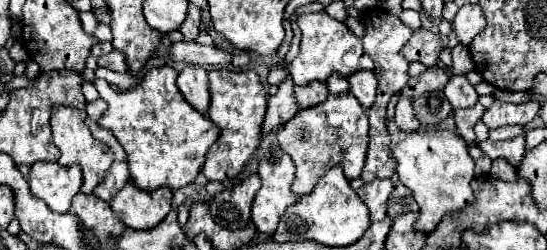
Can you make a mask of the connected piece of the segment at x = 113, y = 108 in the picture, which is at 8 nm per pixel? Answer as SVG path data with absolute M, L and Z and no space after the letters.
M163 65L149 69L135 87L121 93L115 93L103 79L91 81L99 95L109 103L99 125L113 131L119 139L127 153L131 181L143 191L159 187L181 189L193 183L205 163L207 149L219 135L219 127L185 101L175 79L177 71Z

